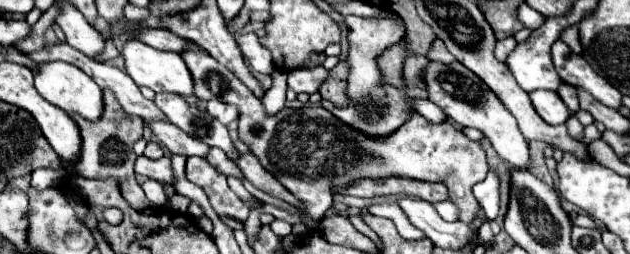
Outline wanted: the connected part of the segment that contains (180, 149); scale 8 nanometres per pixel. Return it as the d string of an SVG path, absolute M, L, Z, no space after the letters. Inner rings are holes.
M149 121L151 131L157 137L157 143L167 147L173 155L183 155L183 157L207 157L209 147L205 143L199 143L199 139L191 139L191 135L187 135L185 131L179 131L179 127L175 127L169 121Z

